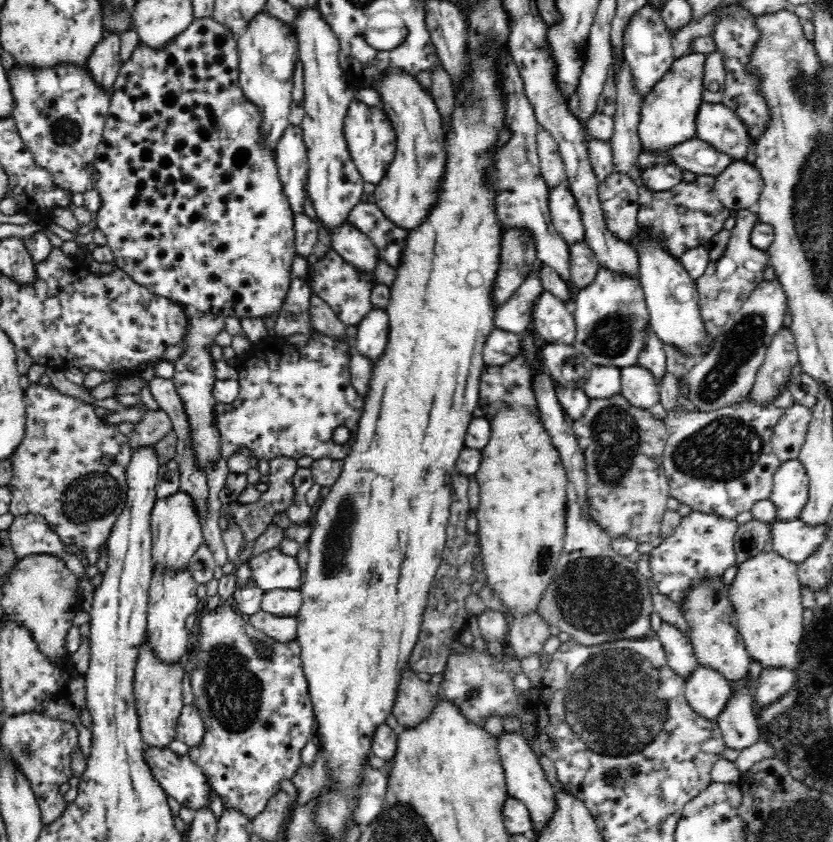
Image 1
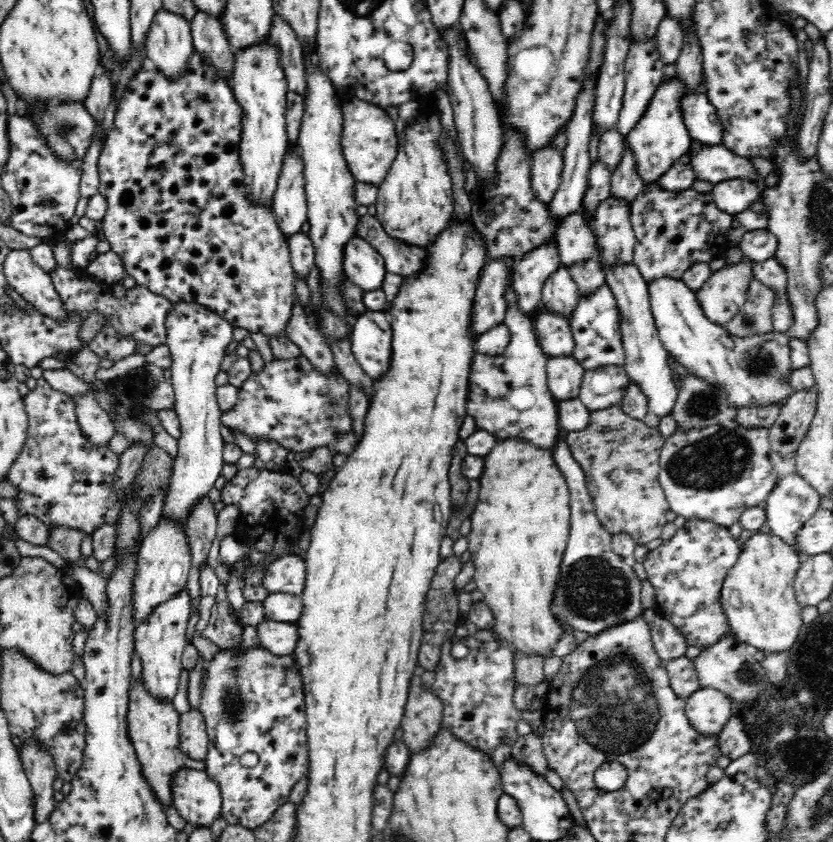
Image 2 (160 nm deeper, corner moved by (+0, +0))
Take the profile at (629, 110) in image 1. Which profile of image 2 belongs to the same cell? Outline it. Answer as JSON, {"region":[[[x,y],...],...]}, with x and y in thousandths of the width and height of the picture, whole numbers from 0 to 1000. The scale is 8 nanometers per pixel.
{"region":[[[750,170],[747,190],[733,207],[733,234],[748,238],[756,245],[761,236],[771,230],[772,221],[773,217],[761,196],[759,179],[754,177],[754,170]]]}

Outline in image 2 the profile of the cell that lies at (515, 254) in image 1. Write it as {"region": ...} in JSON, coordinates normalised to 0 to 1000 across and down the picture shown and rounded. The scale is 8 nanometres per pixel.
{"region":[[[613,306],[586,311],[579,321],[576,335],[571,338],[567,371],[564,371],[564,393],[562,401],[574,404],[579,397],[599,385],[604,385],[605,344],[613,335]]]}

